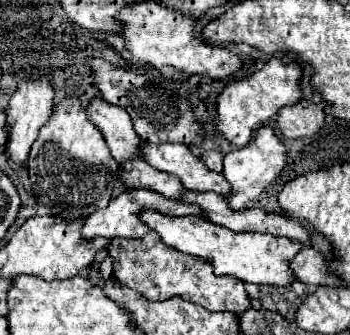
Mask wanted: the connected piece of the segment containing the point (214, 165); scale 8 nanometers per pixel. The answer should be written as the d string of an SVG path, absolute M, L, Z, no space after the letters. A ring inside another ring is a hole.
M216 149L206 151L200 159L206 163L206 167L210 171L222 171L222 153L220 151L216 151Z

